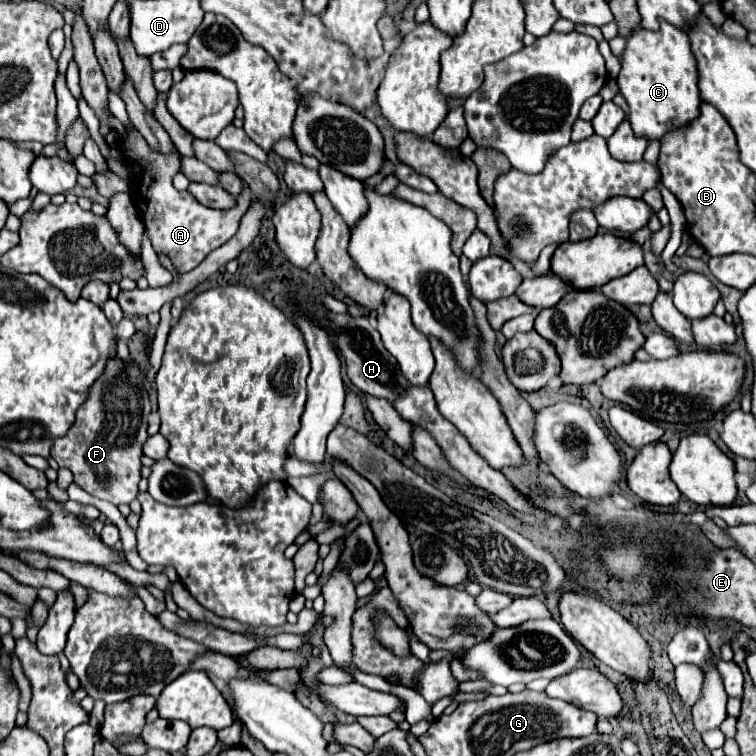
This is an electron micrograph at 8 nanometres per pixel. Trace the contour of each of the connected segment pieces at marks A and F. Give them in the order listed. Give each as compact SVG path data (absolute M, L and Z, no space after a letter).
M137 131L127 133L127 141L123 141L121 149L123 149L127 159L131 159L131 155L135 153L135 155L147 157L155 163L155 169L143 169L135 177L131 197L133 197L133 203L137 205L137 209L141 213L141 219L147 227L153 249L165 251L171 257L173 265L179 267L181 273L187 273L187 271L195 269L207 257L207 253L221 247L223 243L227 243L237 233L239 219L243 217L245 209L251 203L251 191L247 186L244 187L243 193L237 197L237 205L233 209L211 211L209 207L201 205L189 191L177 191L171 185L171 177L179 171L177 155L161 157L161 153L153 153L153 149L149 149L145 139Z
M111 357L107 361L101 377L89 389L87 401L77 409L71 429L63 437L53 441L51 457L59 463L59 467L67 467L73 473L73 481L87 493L91 493L99 499L111 501L113 505L121 505L121 503L129 505L137 497L137 483L141 479L141 475L139 475L141 455L143 455L141 445L147 439L149 413L151 413L149 385L145 381L145 373L141 371L141 367L131 359L121 361L119 357Z

